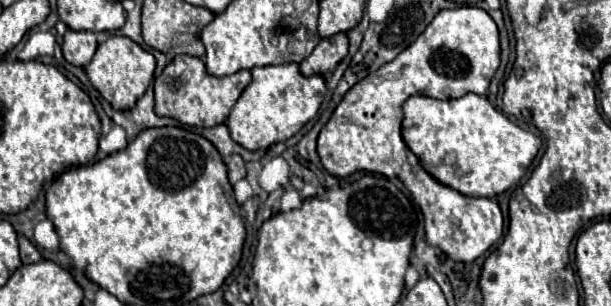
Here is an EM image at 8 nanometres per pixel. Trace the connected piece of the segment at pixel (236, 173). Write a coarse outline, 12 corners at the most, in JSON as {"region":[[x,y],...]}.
{"region":[[239,154],[225,158],[229,180],[245,178],[245,160]]}

